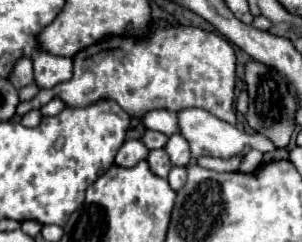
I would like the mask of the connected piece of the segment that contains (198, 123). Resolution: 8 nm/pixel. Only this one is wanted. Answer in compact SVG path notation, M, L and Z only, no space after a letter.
M186 108L182 112L178 112L178 122L180 122L180 134L190 142L190 150L192 150L192 158L200 158L200 156L216 156L216 158L234 158L234 156L242 156L244 146L256 148L262 153L271 152L275 146L271 140L254 133L247 134L243 130L238 130L236 126L222 122L220 118L216 118L214 114L210 114L208 110L202 108Z

